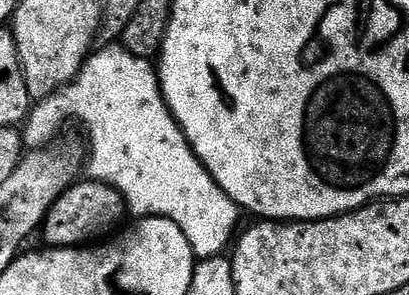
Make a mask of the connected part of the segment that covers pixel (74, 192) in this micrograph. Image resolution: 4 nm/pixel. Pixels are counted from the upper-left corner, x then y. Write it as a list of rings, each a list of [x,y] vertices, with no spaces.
[[[78,181],[58,197],[46,215],[43,224],[45,239],[49,242],[46,244],[50,248],[79,247],[104,240],[112,227],[122,226],[124,215],[127,215],[125,198],[114,187],[96,181]]]

